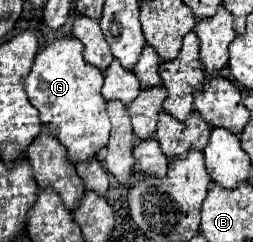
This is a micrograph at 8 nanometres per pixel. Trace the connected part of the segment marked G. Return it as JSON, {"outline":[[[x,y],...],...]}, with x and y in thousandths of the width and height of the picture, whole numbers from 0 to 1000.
{"outline":[[[292,149],[221,157],[198,190],[142,223],[126,298],[95,364],[111,413],[158,463],[158,496],[221,537],[221,570],[261,603],[277,669],[324,669],[379,645],[419,603],[435,554],[435,496],[419,471],[419,413],[395,388],[403,298],[348,264],[324,231],[332,182]]]}

